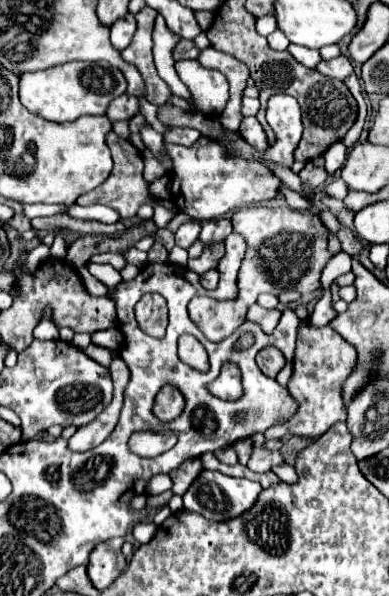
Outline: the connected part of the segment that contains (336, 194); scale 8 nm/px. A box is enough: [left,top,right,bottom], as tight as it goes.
[324,177,348,199]

